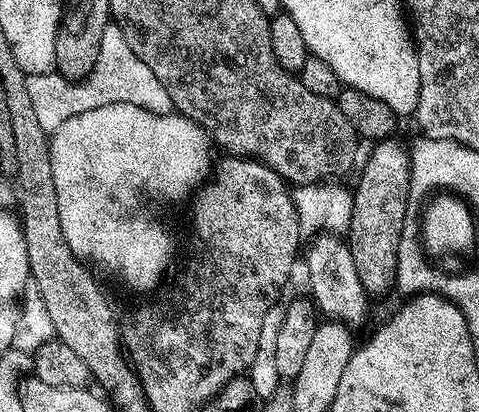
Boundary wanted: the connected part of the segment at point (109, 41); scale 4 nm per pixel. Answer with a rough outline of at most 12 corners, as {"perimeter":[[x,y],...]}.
{"perimeter":[[116,21],[85,79],[30,75],[46,133],[67,118],[126,102],[160,115],[170,93]]}

